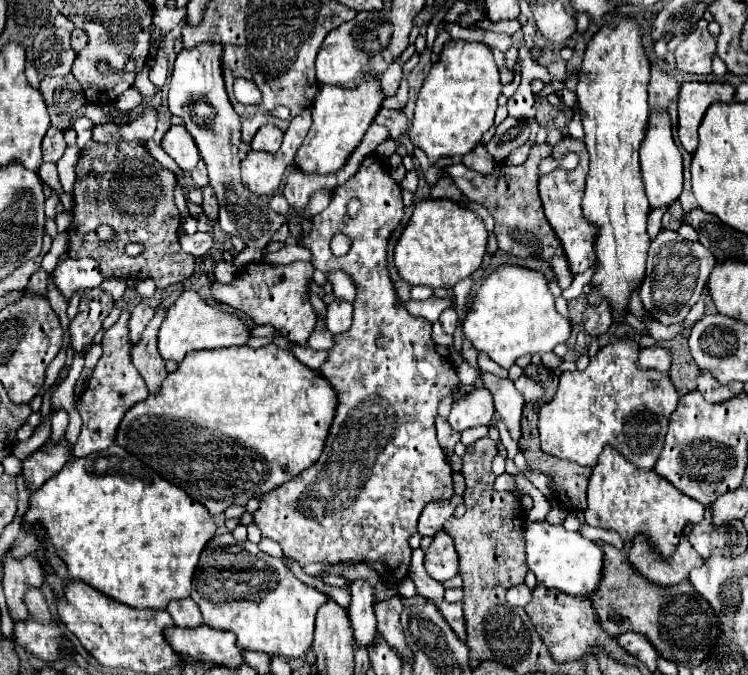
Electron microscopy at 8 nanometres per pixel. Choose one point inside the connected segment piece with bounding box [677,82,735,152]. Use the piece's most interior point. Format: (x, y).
(695, 97)

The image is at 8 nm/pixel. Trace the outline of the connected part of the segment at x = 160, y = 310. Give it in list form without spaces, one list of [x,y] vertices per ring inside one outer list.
[[[159,304],[155,310],[155,316],[147,324],[141,340],[137,344],[133,344],[133,348],[131,348],[131,362],[143,376],[151,394],[161,388],[161,384],[167,376],[165,360],[159,356],[159,350],[157,350],[157,334],[159,334],[159,326],[163,324],[165,316],[167,316],[167,308]]]

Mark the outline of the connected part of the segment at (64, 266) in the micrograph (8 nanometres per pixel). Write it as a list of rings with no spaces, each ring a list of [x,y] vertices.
[[[67,258],[67,260],[63,260],[55,268],[53,278],[55,278],[55,286],[59,288],[59,292],[67,300],[73,296],[73,292],[97,288],[103,282],[103,276],[99,272],[99,264],[95,264],[95,260],[91,260],[91,258],[81,258],[81,260]]]

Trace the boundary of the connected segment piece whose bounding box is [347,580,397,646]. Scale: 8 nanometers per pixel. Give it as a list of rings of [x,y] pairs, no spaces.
[[[355,580],[351,584],[351,606],[347,614],[351,618],[351,626],[355,632],[355,642],[359,646],[371,644],[377,628],[375,628],[375,614],[373,602],[375,600],[389,600],[397,594],[393,586],[371,586],[367,580]]]

